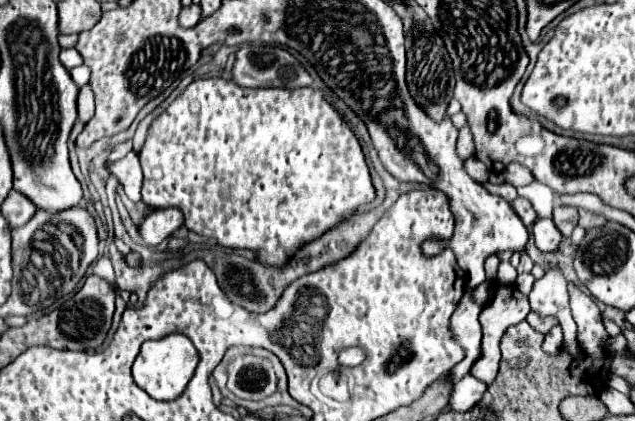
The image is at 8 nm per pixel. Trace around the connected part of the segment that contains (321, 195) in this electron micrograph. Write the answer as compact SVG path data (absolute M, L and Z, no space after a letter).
M210 77L210 79L194 79L172 103L170 107L154 119L150 125L146 143L140 151L140 163L144 169L144 185L142 185L142 203L146 207L154 209L168 209L176 207L184 215L184 225L190 231L196 231L198 235L204 237L214 237L222 247L232 247L232 249L250 249L256 253L258 263L266 267L282 267L292 259L306 243L318 239L326 231L334 229L338 223L348 219L360 205L374 201L376 191L370 179L368 165L364 161L362 147L348 127L348 123L338 115L338 111L322 97L320 91L312 87L302 87L302 89L242 89L234 81L226 81L220 77Z

